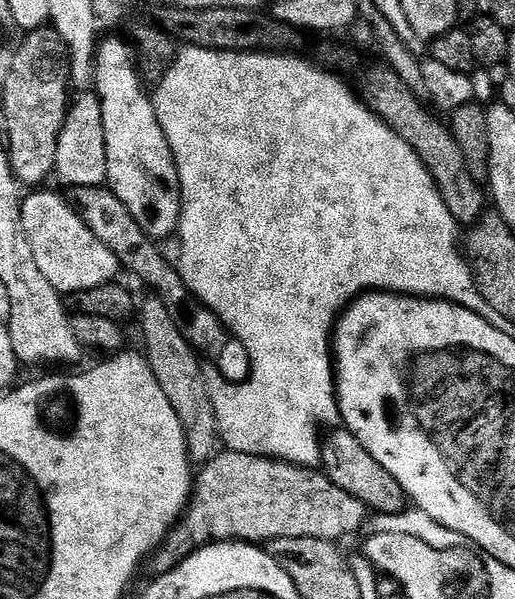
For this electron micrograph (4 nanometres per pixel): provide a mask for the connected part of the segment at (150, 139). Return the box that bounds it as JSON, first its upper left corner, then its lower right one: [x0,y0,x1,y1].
[95,37,181,239]

